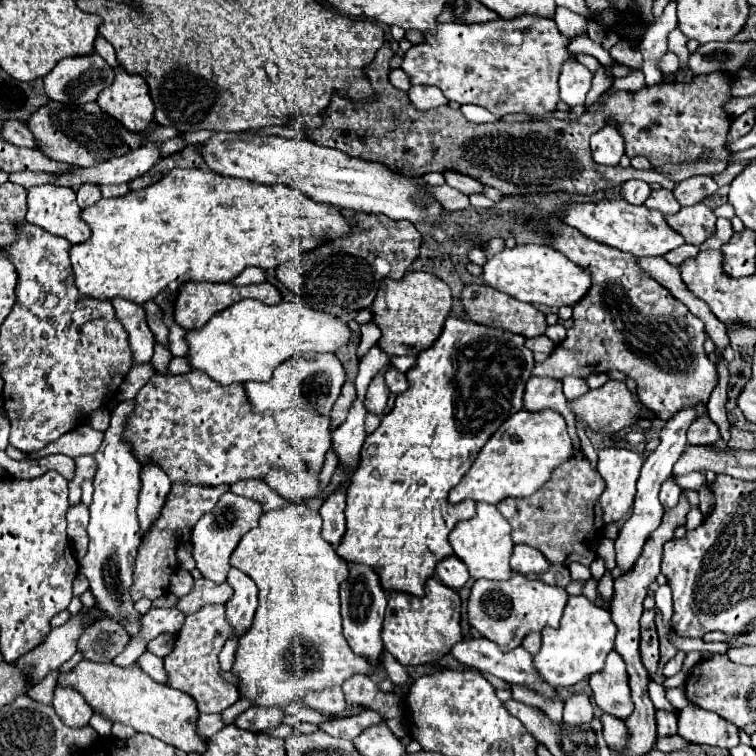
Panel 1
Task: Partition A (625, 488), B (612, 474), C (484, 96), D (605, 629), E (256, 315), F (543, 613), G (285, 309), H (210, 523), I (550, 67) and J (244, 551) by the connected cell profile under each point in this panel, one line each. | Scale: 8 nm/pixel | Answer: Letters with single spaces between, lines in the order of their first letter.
A B
C I
D
E G
F
H
J

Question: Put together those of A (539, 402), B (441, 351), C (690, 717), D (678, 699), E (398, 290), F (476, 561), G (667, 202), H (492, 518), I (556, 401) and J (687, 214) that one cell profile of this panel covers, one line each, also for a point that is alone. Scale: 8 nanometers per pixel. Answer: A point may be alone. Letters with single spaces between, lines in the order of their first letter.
A I
B
C
D
E
F H
G
J

